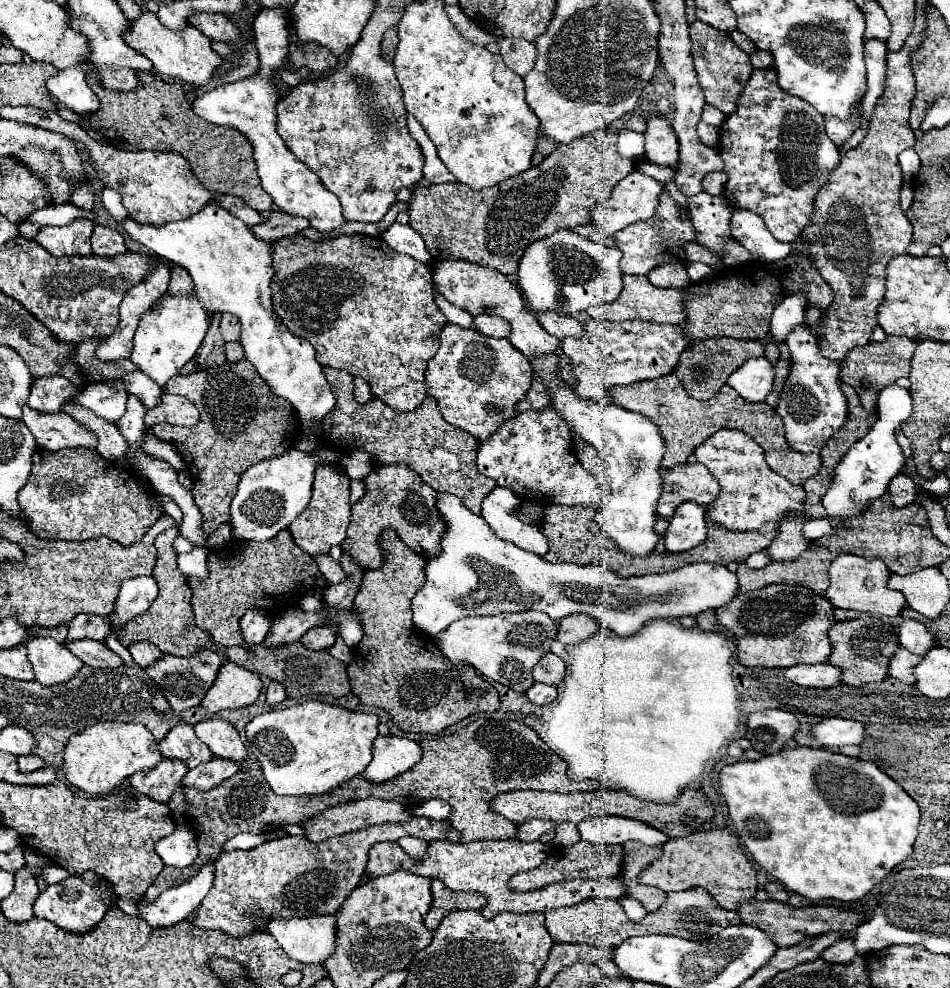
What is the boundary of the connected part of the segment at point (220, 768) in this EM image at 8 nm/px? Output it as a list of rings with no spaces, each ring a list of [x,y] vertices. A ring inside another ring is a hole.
[[[212,759],[204,765],[198,765],[196,769],[190,769],[186,773],[184,787],[196,787],[200,791],[208,791],[208,789],[220,785],[222,781],[226,781],[228,777],[232,777],[238,771],[240,771],[240,765],[234,763],[234,761]]]

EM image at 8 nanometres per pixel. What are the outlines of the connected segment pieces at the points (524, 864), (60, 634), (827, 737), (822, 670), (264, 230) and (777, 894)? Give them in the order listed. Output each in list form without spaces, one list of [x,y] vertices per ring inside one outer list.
[[[516,839],[508,841],[470,841],[470,843],[450,843],[450,841],[430,841],[426,855],[416,861],[412,859],[398,843],[376,843],[370,849],[368,857],[368,875],[370,877],[380,877],[390,871],[398,869],[408,869],[410,873],[440,879],[446,883],[448,889],[452,891],[474,891],[486,897],[486,907],[484,907],[484,917],[494,917],[500,911],[512,911],[512,913],[530,913],[530,911],[550,911],[558,907],[568,907],[576,905],[584,899],[590,897],[612,897],[618,899],[620,895],[626,893],[626,885],[622,877],[600,877],[600,879],[574,879],[566,883],[556,883],[552,887],[542,887],[540,891],[512,891],[508,887],[508,881],[514,873],[518,871],[528,871],[540,865],[550,851],[550,846],[546,843],[522,843]]]
[[[66,623],[64,625],[58,625],[54,629],[36,629],[34,631],[36,637],[52,637],[56,639],[58,643],[64,643],[66,641]]]
[[[830,717],[812,727],[812,737],[824,749],[836,749],[842,745],[860,745],[866,737],[866,731],[864,731],[864,723]]]
[[[830,663],[792,665],[784,669],[784,677],[802,687],[834,687],[840,683],[840,669],[836,669]]]
[[[276,209],[268,215],[266,223],[260,223],[260,225],[252,227],[252,231],[260,239],[278,241],[282,237],[290,237],[294,233],[300,233],[306,227],[308,227],[308,221],[304,217],[294,217],[294,215],[288,215],[280,209]]]
[[[768,881],[766,885],[764,885],[764,891],[768,893],[768,897],[770,899],[774,899],[774,901],[780,901],[780,903],[788,903],[788,891],[780,885],[780,883],[776,883],[776,881]]]

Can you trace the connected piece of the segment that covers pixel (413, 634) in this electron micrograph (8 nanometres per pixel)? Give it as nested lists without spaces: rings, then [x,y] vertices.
[[[384,529],[378,543],[382,547],[384,563],[380,569],[368,569],[364,573],[362,585],[354,601],[354,611],[358,611],[358,615],[362,617],[364,637],[354,649],[354,661],[348,665],[352,693],[356,693],[364,705],[376,705],[388,711],[394,725],[408,733],[440,733],[446,727],[460,723],[468,715],[496,711],[500,707],[496,689],[488,681],[484,681],[474,669],[470,669],[470,665],[454,665],[452,661],[446,661],[446,657],[438,653],[434,639],[414,627],[410,595],[414,595],[422,587],[424,559],[410,547],[406,547],[394,529]]]

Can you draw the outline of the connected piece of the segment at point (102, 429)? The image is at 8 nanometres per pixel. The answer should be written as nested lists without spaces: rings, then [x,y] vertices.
[[[74,403],[64,405],[62,411],[68,413],[78,425],[92,431],[98,437],[98,453],[102,457],[120,459],[126,455],[126,441],[122,441],[122,435],[110,421],[104,421],[102,417],[94,415],[90,409],[82,405],[74,405]]]

